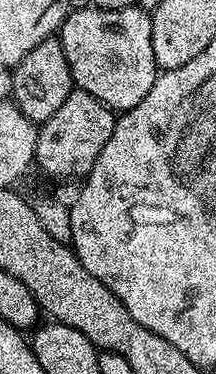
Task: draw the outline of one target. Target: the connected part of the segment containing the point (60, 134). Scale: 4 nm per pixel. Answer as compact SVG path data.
M79 89L72 90L70 97L66 97L66 102L58 108L58 113L54 113L50 121L39 124L35 166L40 166L52 179L79 180L87 176L98 153L102 153L102 145L110 141L116 120L112 108L98 101L98 97L90 97L90 93Z

